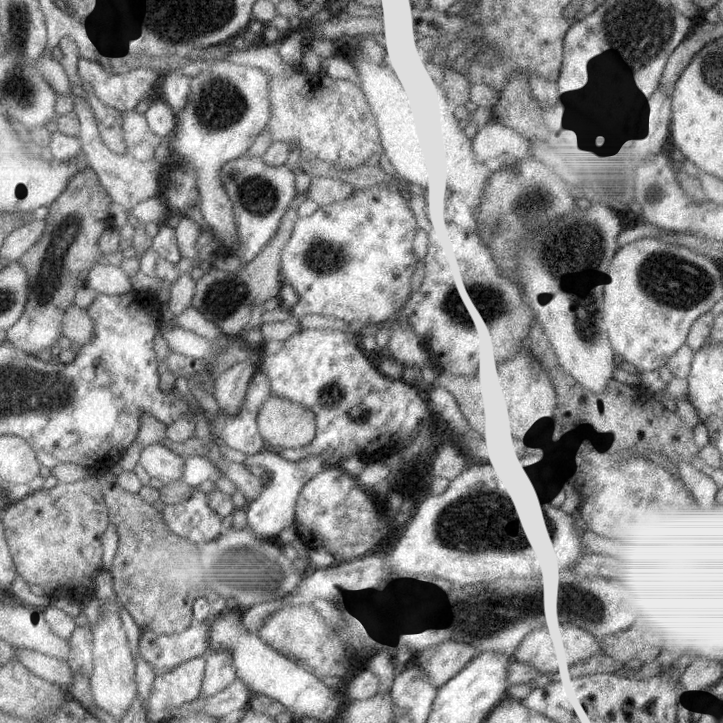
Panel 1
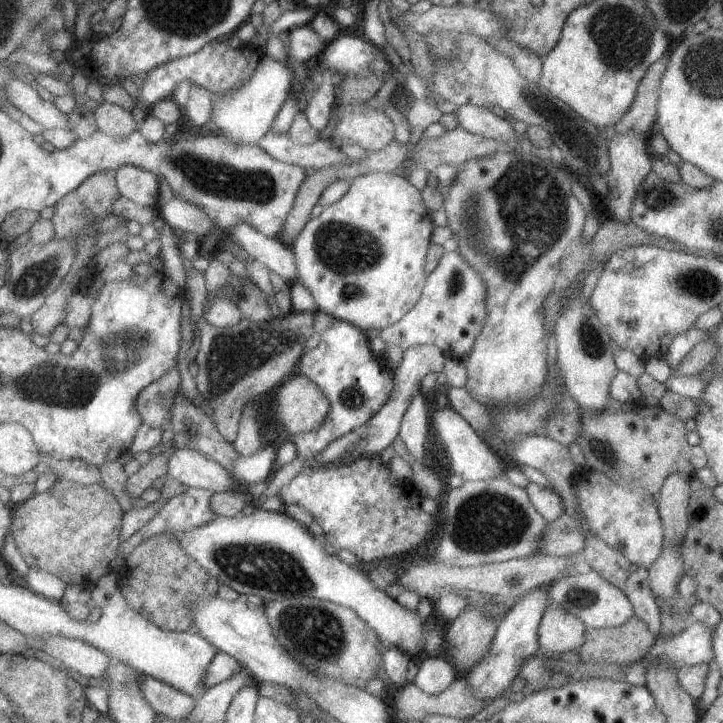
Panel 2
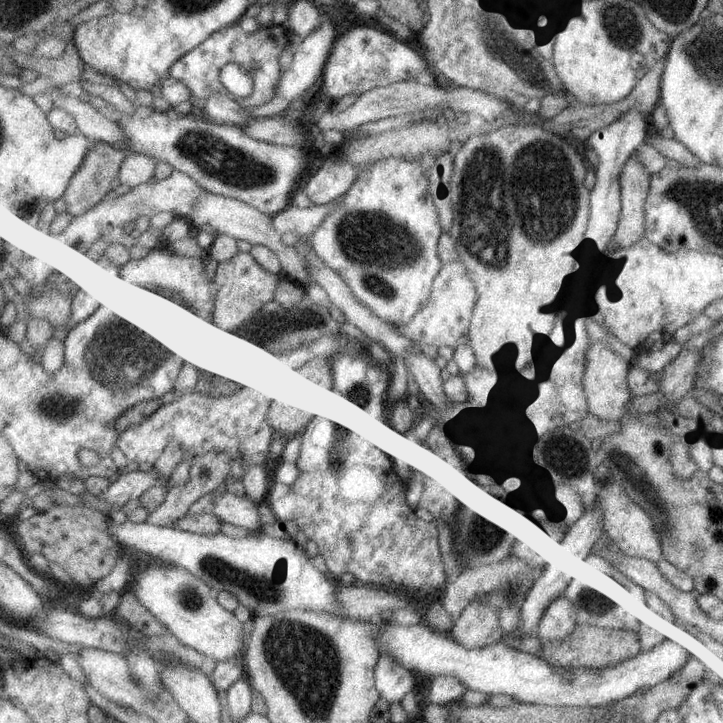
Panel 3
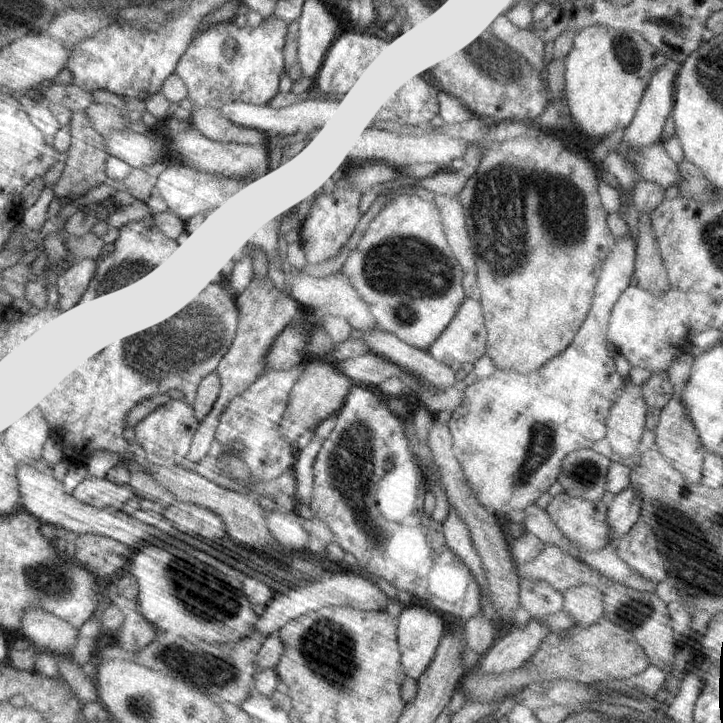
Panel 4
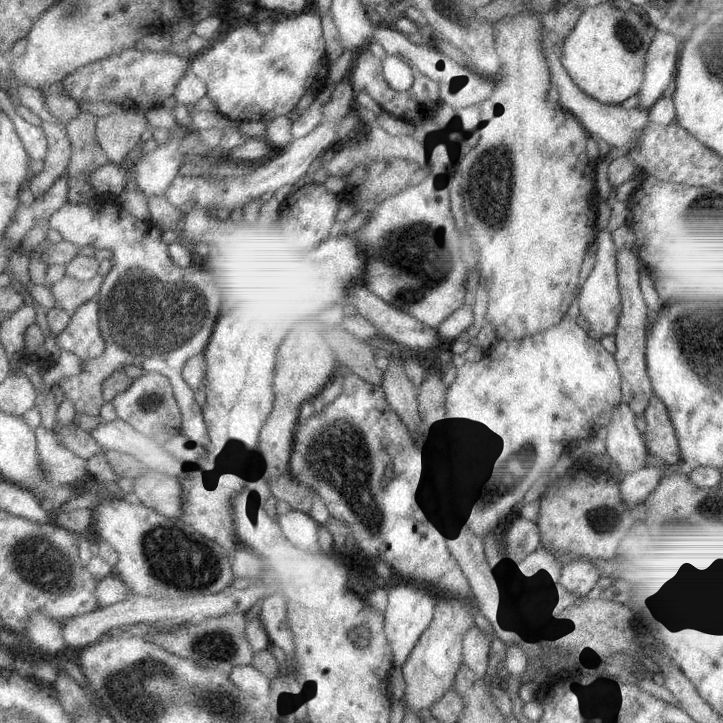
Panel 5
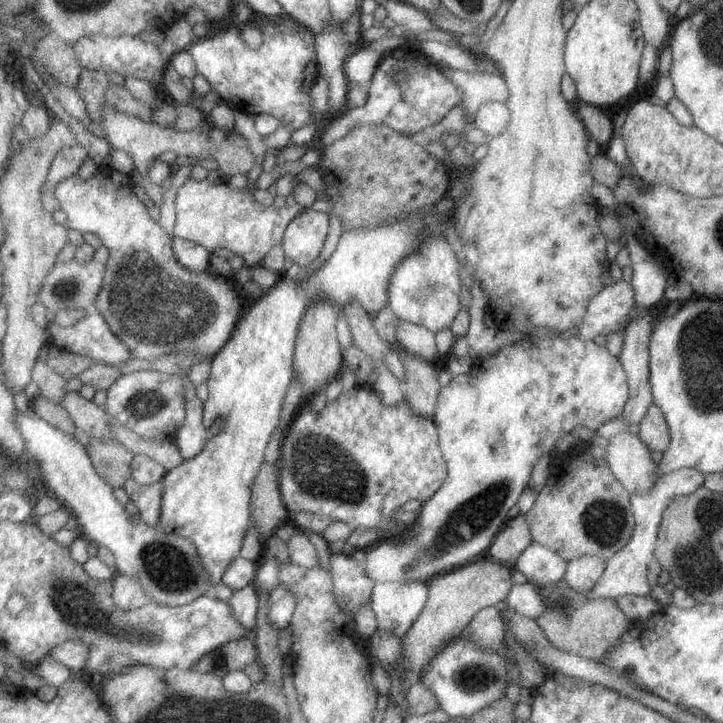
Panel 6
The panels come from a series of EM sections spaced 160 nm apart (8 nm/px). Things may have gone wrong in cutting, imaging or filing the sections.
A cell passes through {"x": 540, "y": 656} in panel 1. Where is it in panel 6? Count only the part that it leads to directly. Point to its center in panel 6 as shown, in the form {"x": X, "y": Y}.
{"x": 581, "y": 574}

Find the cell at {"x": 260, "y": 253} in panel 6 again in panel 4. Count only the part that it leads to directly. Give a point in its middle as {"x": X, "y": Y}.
{"x": 265, "y": 313}

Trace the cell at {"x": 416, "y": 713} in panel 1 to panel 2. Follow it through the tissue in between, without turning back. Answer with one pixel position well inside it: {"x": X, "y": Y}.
{"x": 433, "y": 676}

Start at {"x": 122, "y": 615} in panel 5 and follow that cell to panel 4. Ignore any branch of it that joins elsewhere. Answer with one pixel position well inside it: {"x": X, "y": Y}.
{"x": 359, "y": 593}

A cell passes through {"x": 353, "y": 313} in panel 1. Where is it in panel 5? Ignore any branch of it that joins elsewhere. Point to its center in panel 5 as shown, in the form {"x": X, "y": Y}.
{"x": 414, "y": 266}

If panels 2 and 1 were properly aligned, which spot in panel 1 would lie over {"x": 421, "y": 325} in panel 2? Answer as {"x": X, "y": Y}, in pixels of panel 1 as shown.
{"x": 415, "y": 326}

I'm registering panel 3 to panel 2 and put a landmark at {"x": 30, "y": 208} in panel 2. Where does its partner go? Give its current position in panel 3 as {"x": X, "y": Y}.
{"x": 37, "y": 197}

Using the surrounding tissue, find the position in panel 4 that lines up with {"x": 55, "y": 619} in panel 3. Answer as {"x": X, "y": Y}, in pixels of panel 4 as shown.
{"x": 63, "y": 625}

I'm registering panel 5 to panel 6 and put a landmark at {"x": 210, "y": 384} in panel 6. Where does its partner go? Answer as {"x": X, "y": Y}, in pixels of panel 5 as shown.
{"x": 203, "y": 378}

